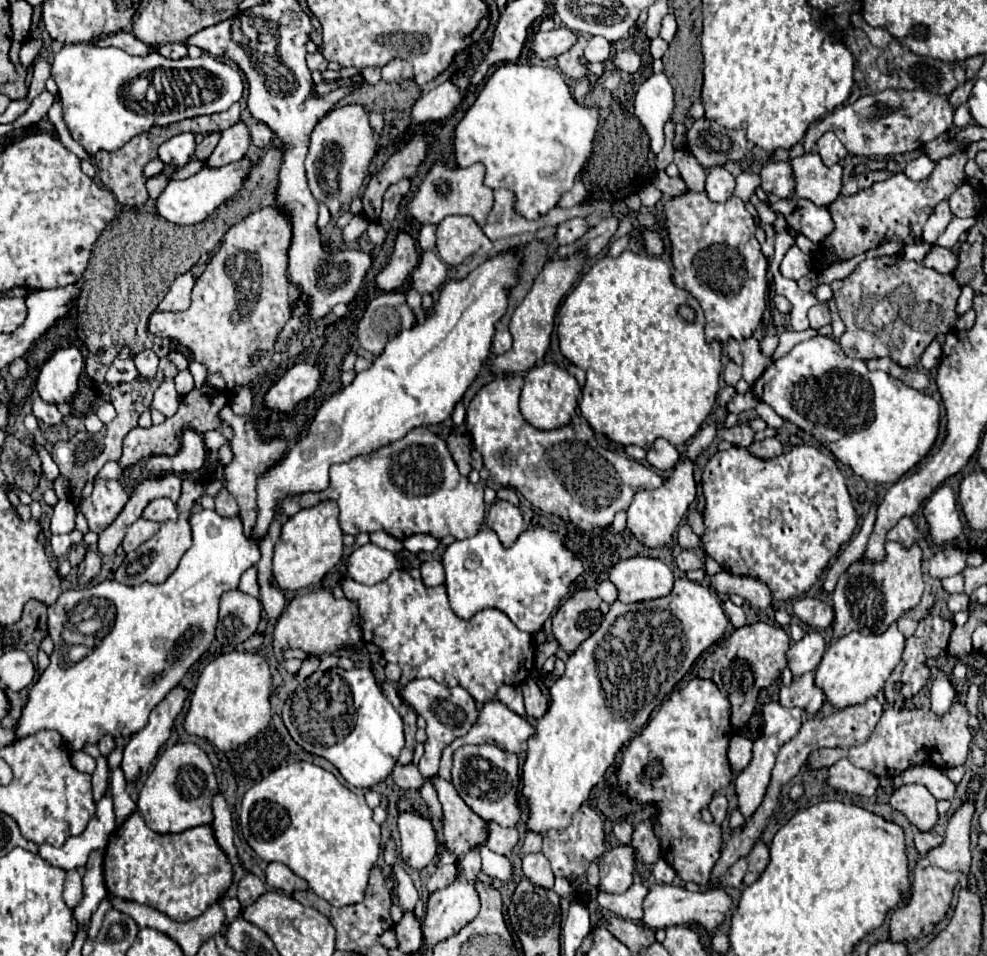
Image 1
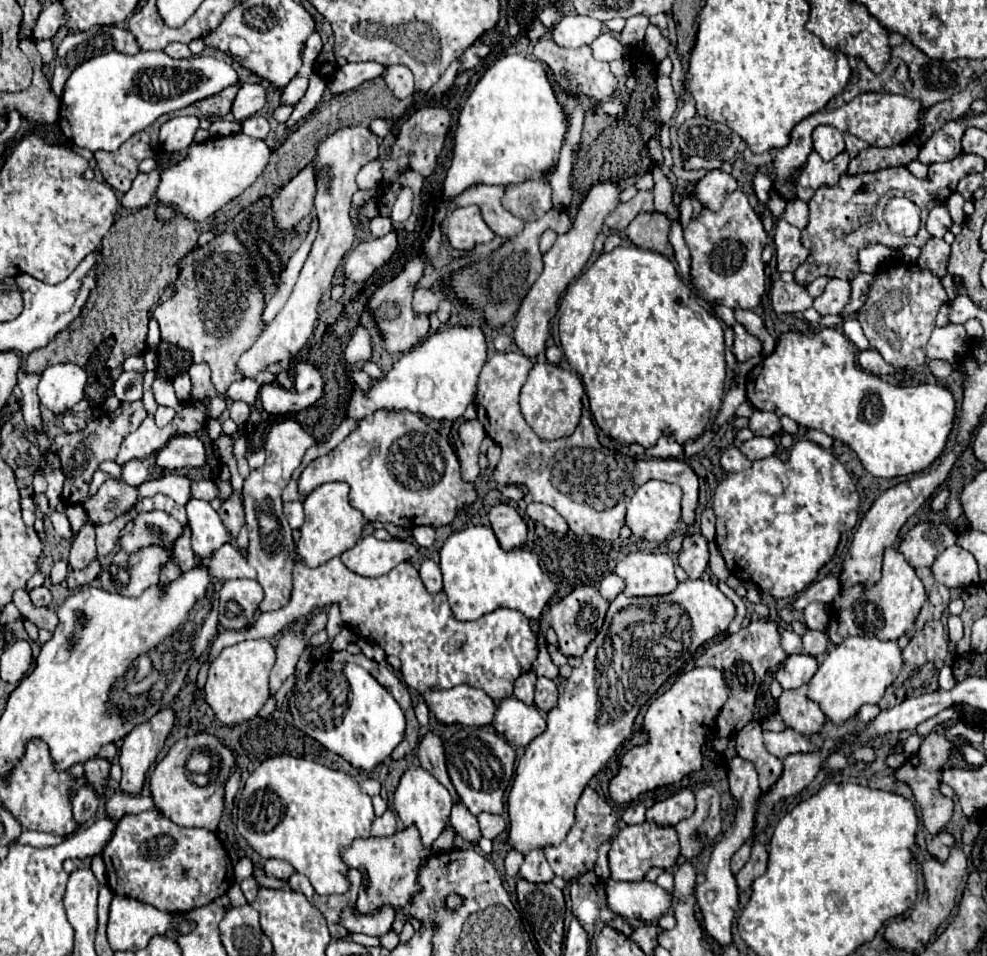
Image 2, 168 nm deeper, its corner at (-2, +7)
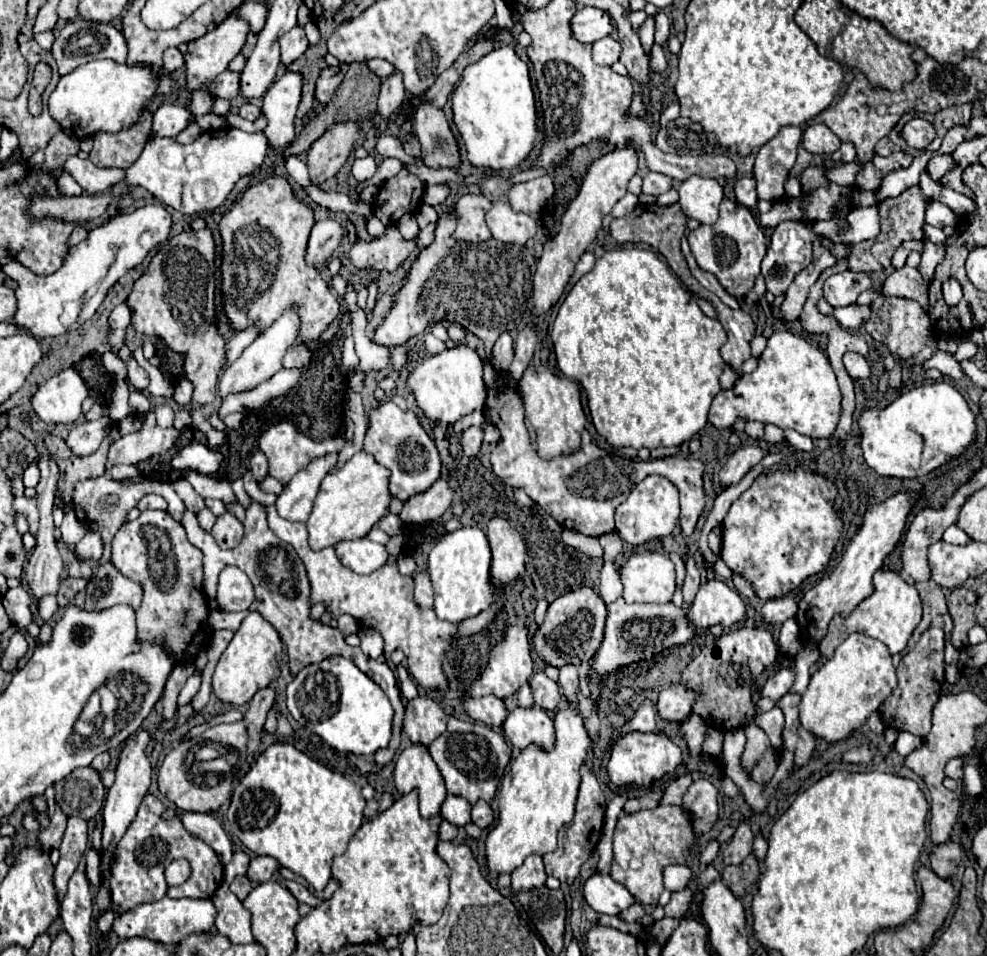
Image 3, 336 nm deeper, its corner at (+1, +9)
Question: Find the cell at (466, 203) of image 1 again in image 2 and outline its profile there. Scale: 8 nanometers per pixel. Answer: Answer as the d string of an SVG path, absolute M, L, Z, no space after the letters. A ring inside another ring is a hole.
M474 185L468 191L460 193L458 197L454 197L452 201L460 207L464 205L478 205L482 211L482 217L486 221L486 225L500 237L514 237L524 229L524 221L520 221L518 217L514 217L512 213L508 213L502 207L502 195L504 195L504 187L496 187L496 185Z

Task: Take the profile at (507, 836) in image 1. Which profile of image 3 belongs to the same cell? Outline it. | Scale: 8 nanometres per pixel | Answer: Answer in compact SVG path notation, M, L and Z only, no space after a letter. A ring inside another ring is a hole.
M479 799L479 801L477 801L477 805L473 807L471 821L473 821L477 827L481 827L481 829L489 827L489 825L493 823L493 809L491 809L483 799Z

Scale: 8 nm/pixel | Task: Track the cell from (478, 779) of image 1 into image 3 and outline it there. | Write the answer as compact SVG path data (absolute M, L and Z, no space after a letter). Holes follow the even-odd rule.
M449 717L447 731L433 741L433 747L429 747L429 751L441 771L441 777L445 779L447 791L451 795L465 797L469 805L475 805L479 799L485 799L487 803L493 801L503 771L511 759L511 749L505 743L503 735L495 733L487 725L461 721L455 717Z

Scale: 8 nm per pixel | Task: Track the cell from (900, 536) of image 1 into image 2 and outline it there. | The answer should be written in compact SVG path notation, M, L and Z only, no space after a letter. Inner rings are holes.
M918 523L912 527L898 545L898 551L914 567L930 567L938 553L956 543L956 535L948 525Z

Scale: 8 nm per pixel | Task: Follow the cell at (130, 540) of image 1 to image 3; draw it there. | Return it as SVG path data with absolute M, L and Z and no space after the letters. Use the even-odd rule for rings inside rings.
M143 511L135 521L123 523L123 527L113 537L113 557L111 557L113 565L123 575L137 579L145 591L143 603L137 609L137 633L141 635L141 639L161 639L169 647L177 663L195 659L201 645L205 645L211 637L211 629L207 623L209 607L205 605L207 597L205 591L201 589L201 581L203 581L201 559L203 559L201 551L187 541L183 525L165 511Z

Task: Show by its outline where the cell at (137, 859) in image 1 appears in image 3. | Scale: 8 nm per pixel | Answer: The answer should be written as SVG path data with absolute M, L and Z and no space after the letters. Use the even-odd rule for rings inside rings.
M145 795L143 803L139 805L139 813L135 821L127 827L125 835L117 841L115 861L111 865L111 879L109 879L115 913L123 913L139 903L159 901L165 895L173 899L181 899L181 897L207 899L207 897L213 897L217 887L223 883L223 865L215 855L215 851L203 839L185 831L179 819L163 821L161 819L163 809L165 805L157 797ZM179 857L185 857L191 863L193 873L183 885L167 887L163 871L173 859L179 859Z

